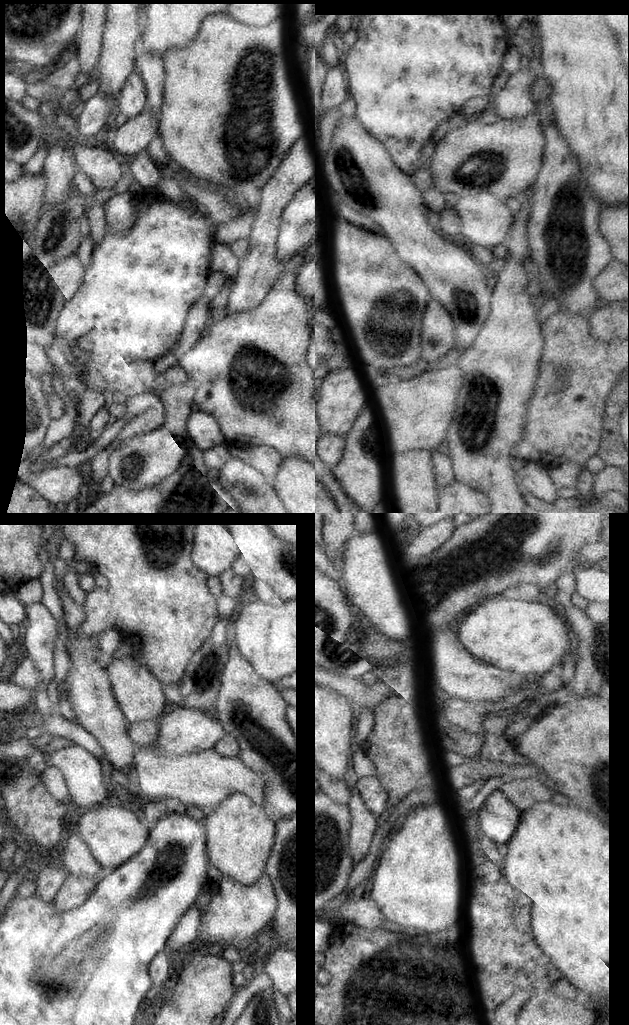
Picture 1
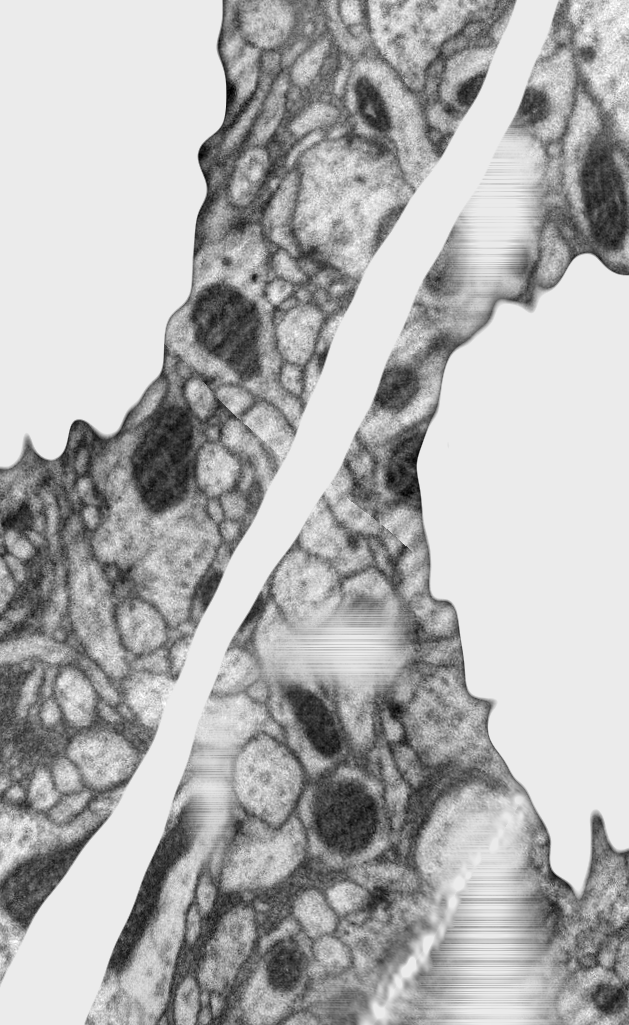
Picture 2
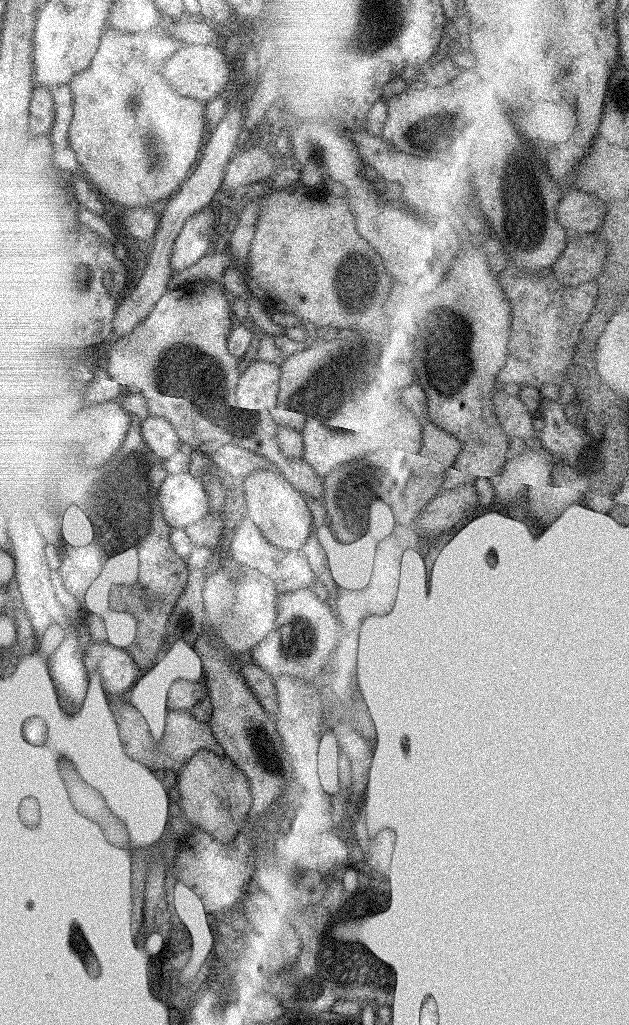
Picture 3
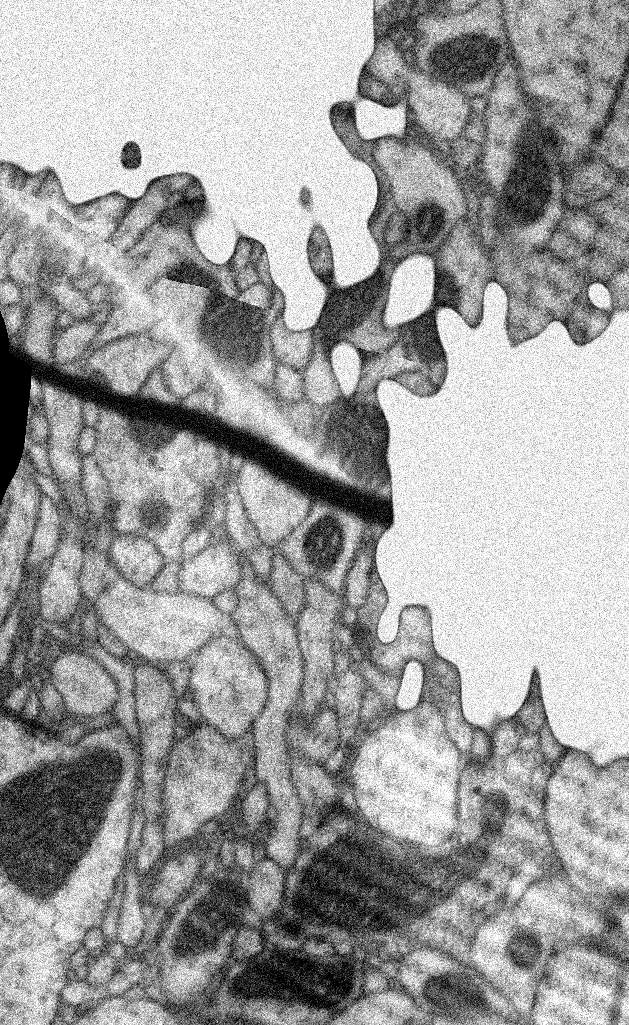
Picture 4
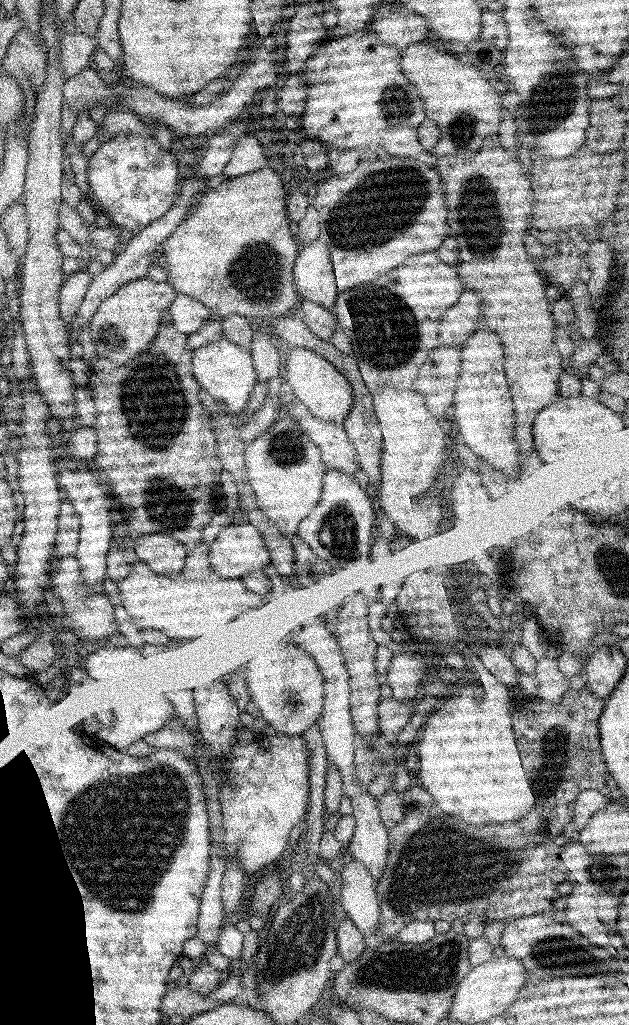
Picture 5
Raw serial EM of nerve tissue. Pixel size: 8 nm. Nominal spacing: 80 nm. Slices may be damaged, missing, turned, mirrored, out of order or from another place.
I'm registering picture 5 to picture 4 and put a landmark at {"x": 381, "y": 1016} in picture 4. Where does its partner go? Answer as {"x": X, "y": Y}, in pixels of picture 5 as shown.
{"x": 487, "y": 989}

